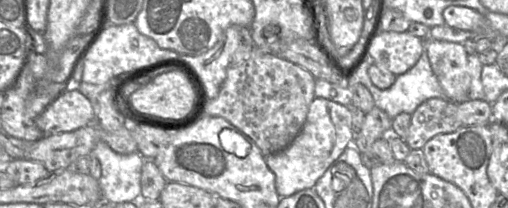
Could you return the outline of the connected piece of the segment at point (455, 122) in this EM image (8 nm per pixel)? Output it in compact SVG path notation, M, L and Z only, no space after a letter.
M431 98L423 102L411 114L405 143L411 150L422 149L434 136L459 129L463 124L458 119L458 104L442 98Z

